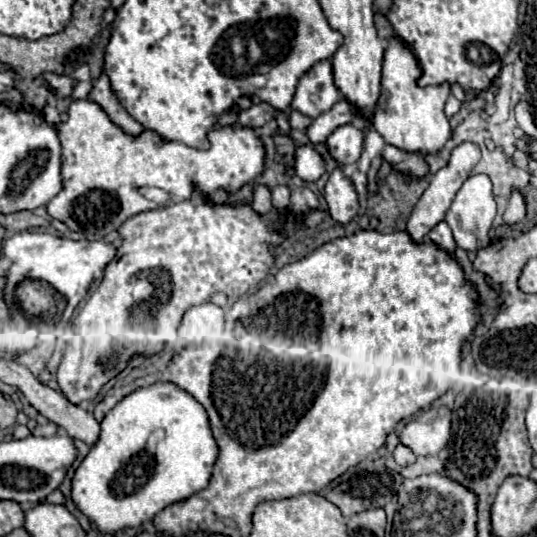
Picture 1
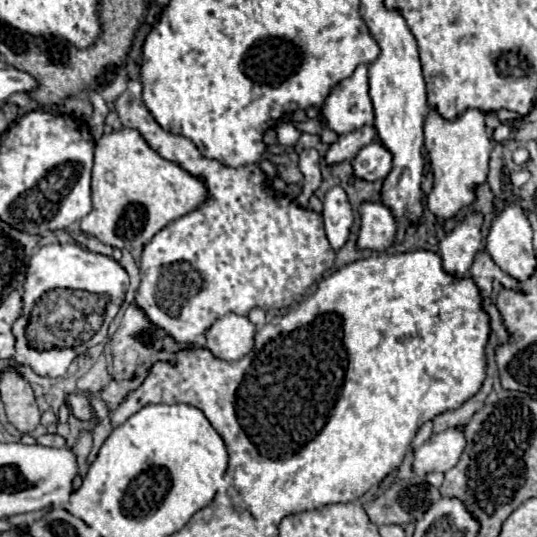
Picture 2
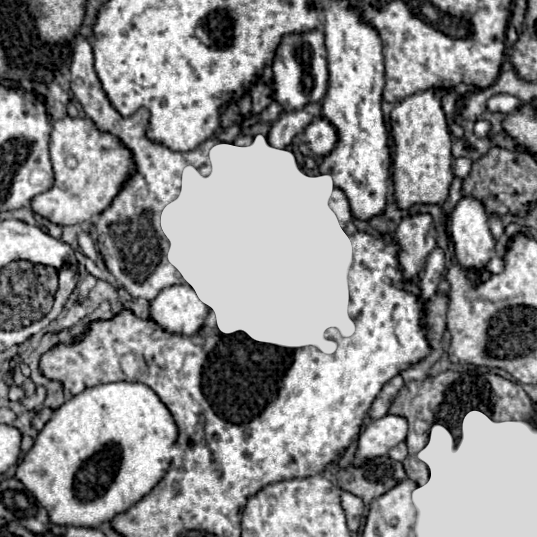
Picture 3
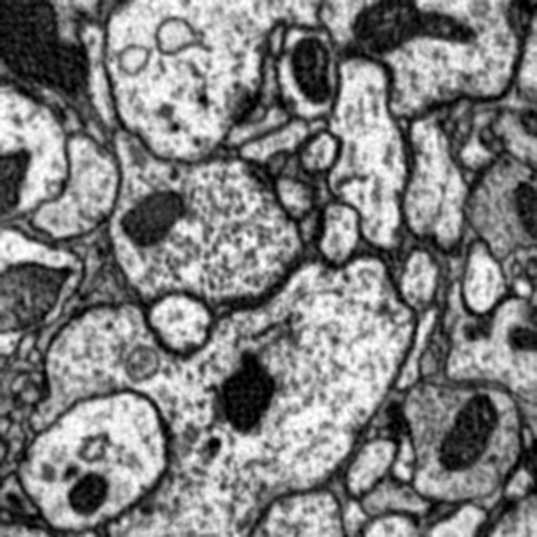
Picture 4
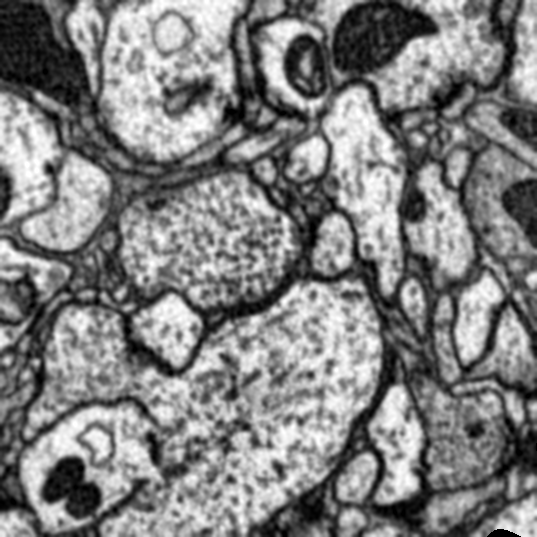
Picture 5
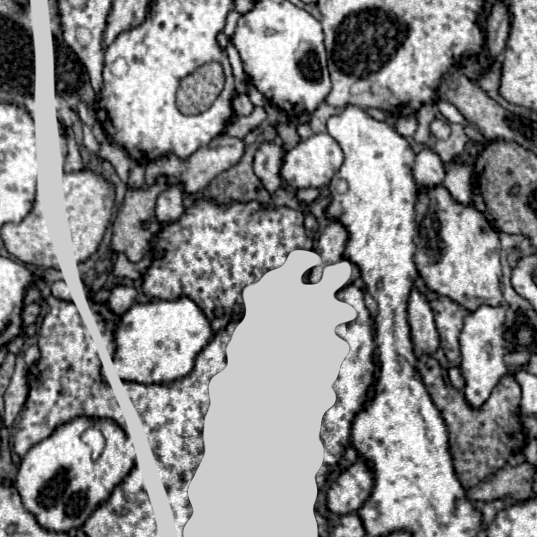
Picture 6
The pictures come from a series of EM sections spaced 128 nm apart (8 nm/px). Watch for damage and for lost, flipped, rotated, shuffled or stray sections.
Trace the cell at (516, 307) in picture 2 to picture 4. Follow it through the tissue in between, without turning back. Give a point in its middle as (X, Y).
(533, 361)

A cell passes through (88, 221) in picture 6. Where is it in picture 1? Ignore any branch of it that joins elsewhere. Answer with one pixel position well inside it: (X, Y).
(103, 169)

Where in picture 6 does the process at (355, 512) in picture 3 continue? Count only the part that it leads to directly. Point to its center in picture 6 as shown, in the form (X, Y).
(351, 531)

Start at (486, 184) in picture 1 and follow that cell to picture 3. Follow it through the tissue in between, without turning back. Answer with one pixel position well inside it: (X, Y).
(474, 247)

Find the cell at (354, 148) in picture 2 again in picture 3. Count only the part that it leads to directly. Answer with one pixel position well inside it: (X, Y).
(290, 124)

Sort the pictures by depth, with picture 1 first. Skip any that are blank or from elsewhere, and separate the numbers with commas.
1, 2, 3, 4, 5, 6

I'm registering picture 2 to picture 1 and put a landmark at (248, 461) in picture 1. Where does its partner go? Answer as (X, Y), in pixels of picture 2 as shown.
(273, 470)

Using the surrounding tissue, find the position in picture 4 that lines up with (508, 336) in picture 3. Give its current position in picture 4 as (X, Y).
(517, 349)

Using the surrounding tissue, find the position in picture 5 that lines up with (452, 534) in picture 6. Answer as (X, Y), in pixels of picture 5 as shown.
(437, 536)

